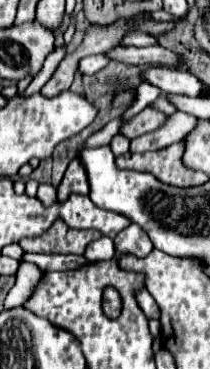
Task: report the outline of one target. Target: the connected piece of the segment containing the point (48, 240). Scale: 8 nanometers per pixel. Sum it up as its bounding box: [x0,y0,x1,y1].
[19,219,101,255]

